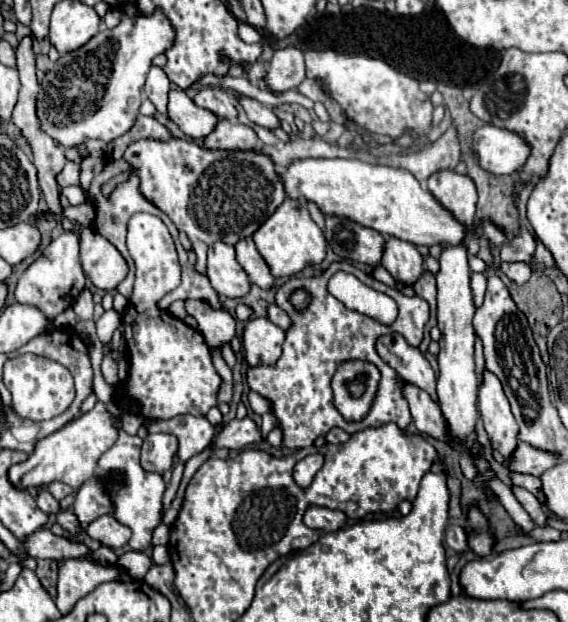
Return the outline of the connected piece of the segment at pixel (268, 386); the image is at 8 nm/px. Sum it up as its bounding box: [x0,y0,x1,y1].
[247,262,429,450]

